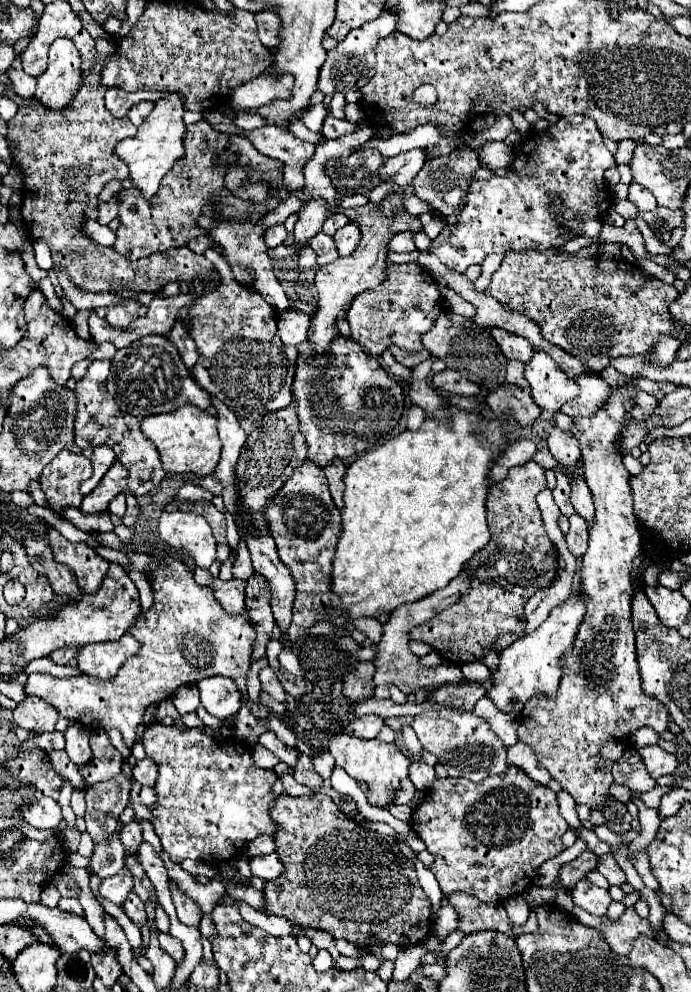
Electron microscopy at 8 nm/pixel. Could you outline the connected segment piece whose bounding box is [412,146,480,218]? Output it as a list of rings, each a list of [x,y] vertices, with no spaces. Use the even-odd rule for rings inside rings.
[[[458,146],[452,154],[448,156],[440,156],[434,160],[424,162],[424,168],[420,170],[420,174],[414,178],[412,186],[416,190],[416,196],[420,200],[426,200],[432,204],[432,211],[448,218],[454,214],[460,205],[460,198],[466,194],[468,190],[468,182],[472,180],[474,170],[478,168],[478,156],[472,148],[468,146]]]

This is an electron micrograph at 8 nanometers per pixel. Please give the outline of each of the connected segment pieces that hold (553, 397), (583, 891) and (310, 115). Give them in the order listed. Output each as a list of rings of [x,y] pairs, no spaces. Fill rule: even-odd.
[[[534,350],[532,360],[526,364],[526,380],[534,402],[546,412],[558,412],[564,402],[580,394],[576,382],[542,350]]]
[[[586,878],[580,880],[574,888],[572,888],[572,900],[576,906],[584,908],[586,912],[594,914],[594,916],[606,916],[608,904],[612,902],[608,890],[594,886],[592,882],[588,882]]]
[[[316,104],[316,106],[312,106],[312,110],[308,110],[308,112],[302,116],[302,122],[304,122],[304,126],[306,126],[308,130],[320,132],[320,126],[322,126],[322,122],[324,122],[326,116],[328,116],[326,106],[324,106],[324,104]]]

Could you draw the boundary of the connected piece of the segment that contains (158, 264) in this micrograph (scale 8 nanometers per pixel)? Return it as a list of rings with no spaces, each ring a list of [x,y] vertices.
[[[102,66],[92,68],[82,90],[74,96],[74,100],[64,110],[54,112],[54,110],[48,110],[42,102],[24,100],[18,106],[18,114],[16,114],[14,122],[12,120],[8,122],[8,138],[16,144],[14,158],[24,172],[20,212],[22,212],[24,224],[28,228],[28,234],[34,240],[42,238],[44,242],[48,242],[52,260],[54,260],[52,268],[66,268],[68,278],[82,292],[108,292],[108,290],[120,288],[120,286],[122,286],[122,290],[134,290],[134,292],[160,292],[168,282],[186,282],[186,284],[218,282],[218,272],[216,272],[214,264],[210,260],[206,260],[204,256],[190,252],[186,246],[170,249],[165,253],[152,254],[148,258],[132,262],[132,260],[124,258],[122,254],[118,254],[114,248],[106,248],[106,246],[92,242],[80,230],[80,224],[86,218],[86,210],[98,208],[98,194],[102,192],[104,184],[112,178],[128,178],[128,166],[124,166],[124,162],[120,162],[120,158],[116,158],[114,146],[122,138],[136,134],[136,126],[128,118],[118,120],[106,110],[106,106],[104,106],[106,88],[100,84],[100,70],[102,70]]]

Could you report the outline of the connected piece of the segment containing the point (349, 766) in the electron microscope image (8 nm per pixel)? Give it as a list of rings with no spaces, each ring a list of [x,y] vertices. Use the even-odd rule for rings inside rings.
[[[338,734],[336,738],[330,740],[330,748],[328,748],[336,760],[336,766],[340,766],[342,770],[346,770],[346,774],[350,774],[356,782],[366,784],[368,792],[368,804],[376,806],[376,808],[388,808],[394,802],[396,790],[400,788],[400,780],[408,778],[408,766],[410,760],[398,750],[398,746],[394,742],[386,744],[380,740],[362,740],[356,736],[348,736],[348,734]]]

